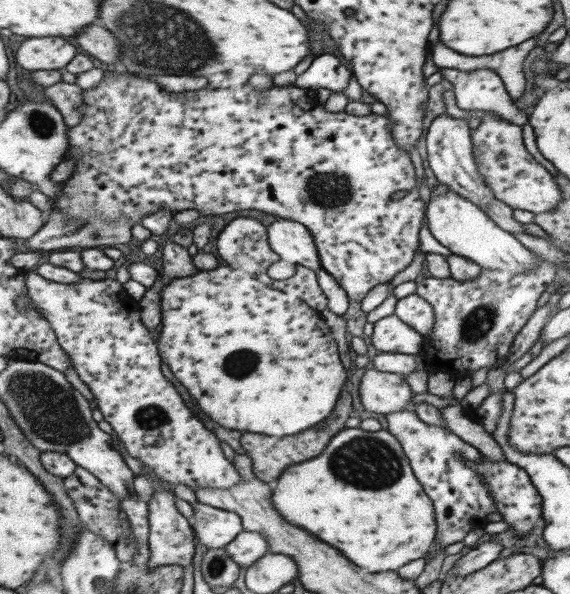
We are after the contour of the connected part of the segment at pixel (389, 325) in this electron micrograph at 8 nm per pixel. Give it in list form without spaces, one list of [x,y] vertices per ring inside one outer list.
[[[393,314],[373,323],[370,340],[371,345],[383,353],[415,355],[422,352],[422,335]]]

